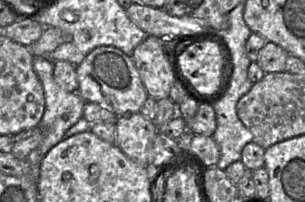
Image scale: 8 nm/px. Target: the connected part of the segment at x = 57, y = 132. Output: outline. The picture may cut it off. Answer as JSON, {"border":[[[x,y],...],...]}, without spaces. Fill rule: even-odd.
{"border":[[[33,57],[33,69],[42,84],[45,98],[45,111],[38,125],[42,131],[43,140],[40,146],[26,158],[31,164],[30,176],[22,176],[21,178],[32,179],[36,184],[38,184],[39,181],[40,164],[44,156],[51,148],[62,141],[66,131],[82,118],[85,104],[85,101],[77,92],[67,92],[56,84],[53,78],[54,62],[55,61],[51,60],[49,57]]]}

